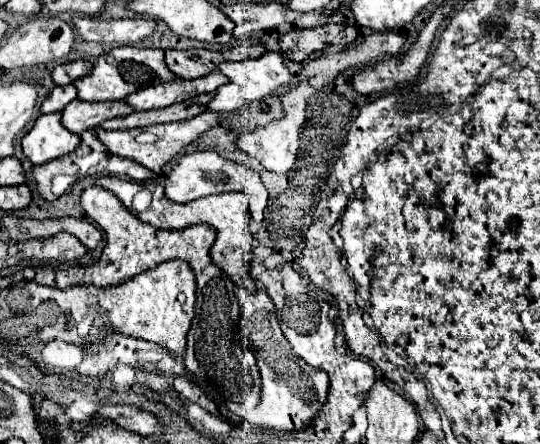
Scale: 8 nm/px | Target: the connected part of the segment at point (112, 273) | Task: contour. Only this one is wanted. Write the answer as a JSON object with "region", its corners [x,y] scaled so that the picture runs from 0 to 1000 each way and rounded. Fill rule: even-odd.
{"region":[[[178,417],[152,430],[148,462],[159,475],[159,484],[170,489],[196,525],[196,556],[181,592],[167,601],[133,601],[126,610],[115,610],[115,651],[137,646],[137,642],[178,642],[178,646],[226,642],[237,628],[267,610],[278,610],[281,601],[293,601],[296,592],[315,583],[344,588],[359,615],[374,615],[378,601],[393,597],[385,565],[396,547],[400,520],[389,507],[356,507],[337,520],[285,516],[281,507],[256,498],[241,475],[233,475],[230,462],[211,444],[211,435]]]}

